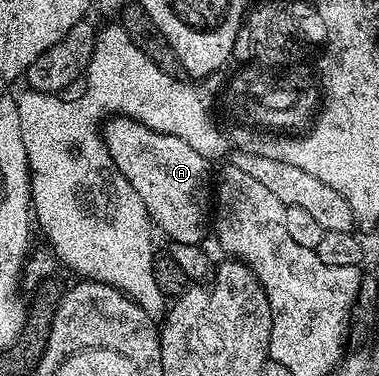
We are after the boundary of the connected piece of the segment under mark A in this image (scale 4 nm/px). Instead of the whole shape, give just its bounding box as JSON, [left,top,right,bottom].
[101,115,212,245]

